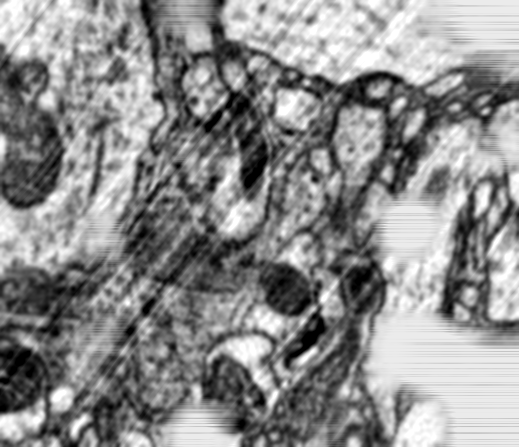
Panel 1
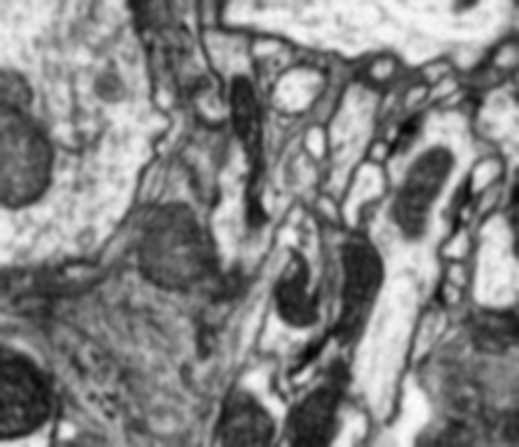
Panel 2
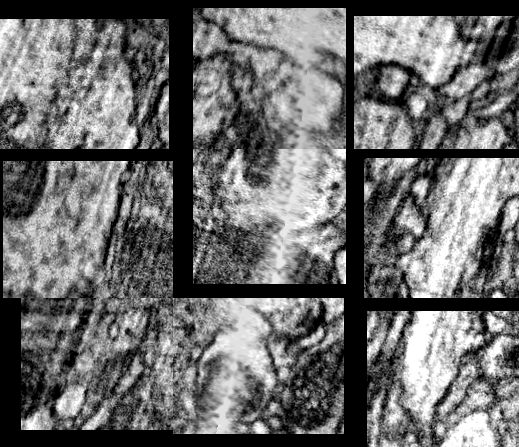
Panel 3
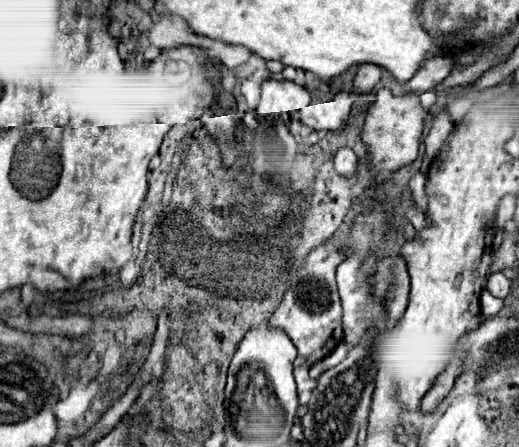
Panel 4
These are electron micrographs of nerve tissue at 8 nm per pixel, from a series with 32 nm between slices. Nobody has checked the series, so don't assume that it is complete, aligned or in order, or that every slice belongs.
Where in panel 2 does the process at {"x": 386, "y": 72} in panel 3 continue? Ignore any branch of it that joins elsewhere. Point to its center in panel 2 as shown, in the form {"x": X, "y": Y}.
{"x": 381, "y": 69}

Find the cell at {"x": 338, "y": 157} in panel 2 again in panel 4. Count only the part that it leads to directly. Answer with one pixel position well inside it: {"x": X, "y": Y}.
{"x": 396, "y": 122}

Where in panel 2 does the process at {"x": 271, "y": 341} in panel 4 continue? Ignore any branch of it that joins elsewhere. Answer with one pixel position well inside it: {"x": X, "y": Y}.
{"x": 253, "y": 425}

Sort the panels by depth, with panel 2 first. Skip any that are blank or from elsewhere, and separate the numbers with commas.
2, 1, 3, 4

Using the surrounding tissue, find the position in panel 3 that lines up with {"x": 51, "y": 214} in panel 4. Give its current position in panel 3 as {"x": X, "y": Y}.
{"x": 30, "y": 233}

